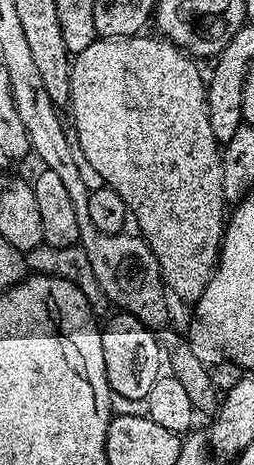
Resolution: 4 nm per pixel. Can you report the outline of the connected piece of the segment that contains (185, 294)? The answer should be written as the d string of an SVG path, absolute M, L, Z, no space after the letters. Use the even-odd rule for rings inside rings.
M132 36L129 38L101 38L95 39L85 52L74 55L71 63L71 100L69 111L75 121L75 134L77 147L85 154L86 159L101 172L104 183L121 196L121 200L127 206L130 217L135 220L138 233L147 241L147 246L153 248L153 256L157 256L159 267L163 273L163 283L168 291L175 294L183 302L194 304L205 292L212 274L215 272L219 261L219 247L223 245L225 233L225 201L222 194L222 156L221 143L213 136L213 128L209 125L209 108L207 107L207 82L205 74L199 71L200 63L186 50L164 40L162 37L143 38L144 36Z

